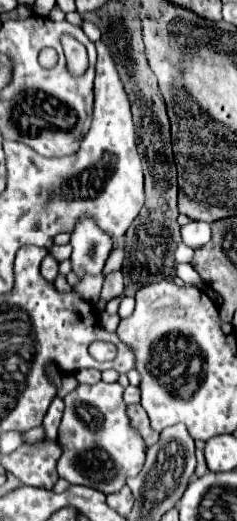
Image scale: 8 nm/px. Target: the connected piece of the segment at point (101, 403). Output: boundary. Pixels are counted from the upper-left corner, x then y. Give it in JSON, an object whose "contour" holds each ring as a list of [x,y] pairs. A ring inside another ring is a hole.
{"contour":[[[105,381],[79,385],[63,401],[65,411],[57,439],[63,449],[57,461],[59,477],[71,485],[93,487],[105,495],[119,491],[125,485],[125,479],[129,475],[137,475],[145,463],[145,443],[141,435],[129,427],[129,419],[125,415],[123,387],[119,383]]]}

